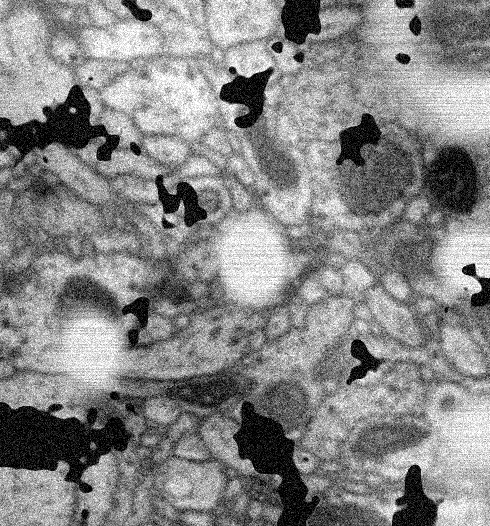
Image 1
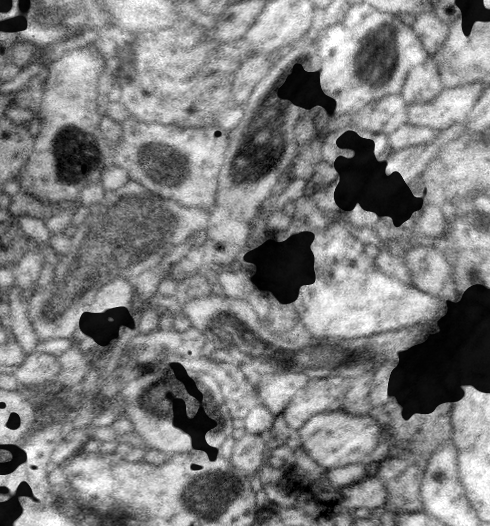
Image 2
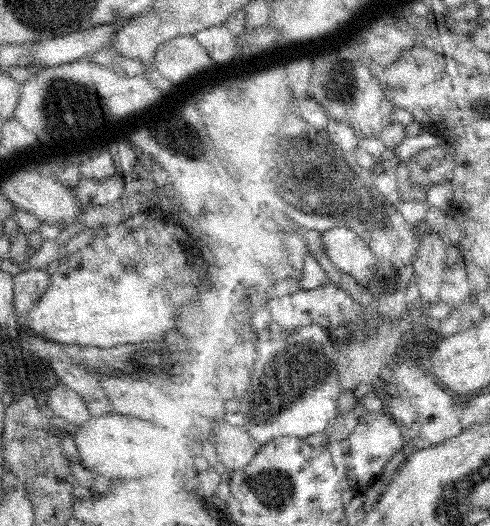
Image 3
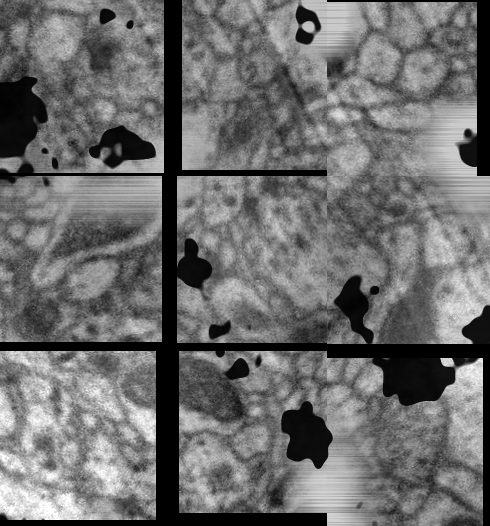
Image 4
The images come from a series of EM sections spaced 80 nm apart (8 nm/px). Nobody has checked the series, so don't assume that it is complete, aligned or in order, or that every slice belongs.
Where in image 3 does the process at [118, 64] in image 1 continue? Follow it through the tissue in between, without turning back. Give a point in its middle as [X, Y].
[3, 91]

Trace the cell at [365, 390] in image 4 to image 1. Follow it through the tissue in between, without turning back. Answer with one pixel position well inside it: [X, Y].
[160, 409]

